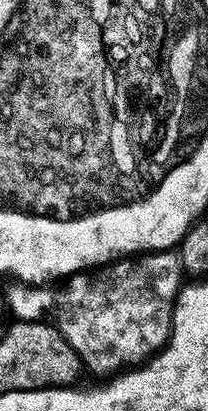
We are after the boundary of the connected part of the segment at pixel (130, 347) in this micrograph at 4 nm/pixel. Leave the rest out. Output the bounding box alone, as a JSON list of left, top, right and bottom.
[57,250,184,377]

